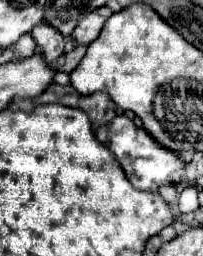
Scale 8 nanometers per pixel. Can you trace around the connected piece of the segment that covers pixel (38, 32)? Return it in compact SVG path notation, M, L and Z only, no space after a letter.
M37 26L31 30L31 36L37 44L37 50L43 54L47 64L55 64L57 58L63 54L65 48L65 38L59 36L59 32L55 32L53 26Z

